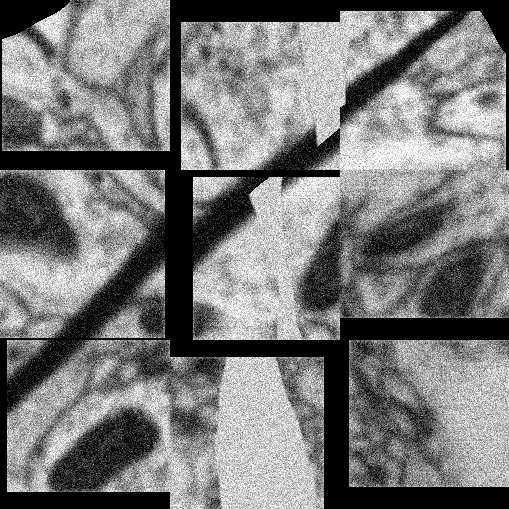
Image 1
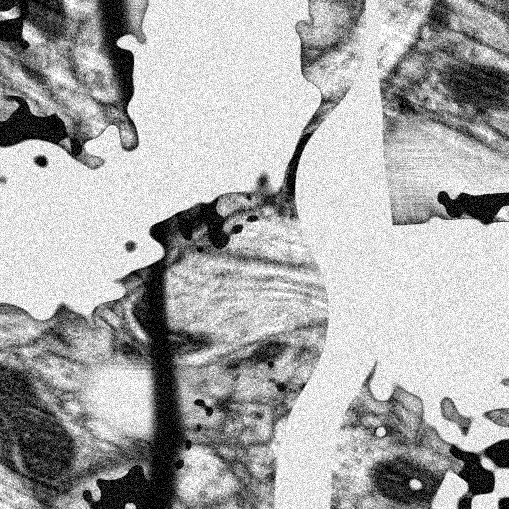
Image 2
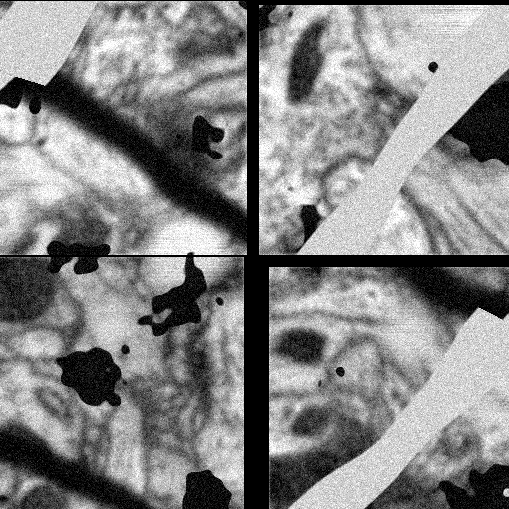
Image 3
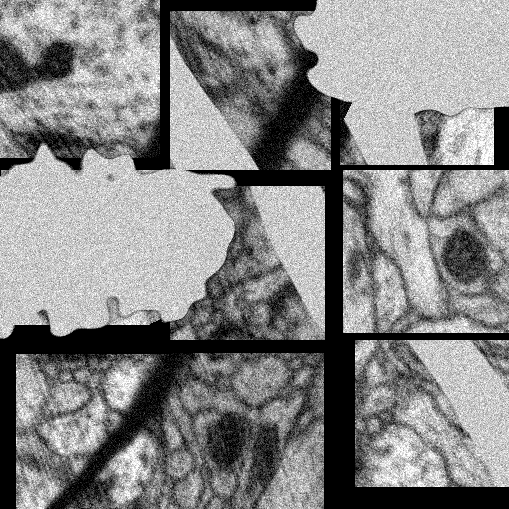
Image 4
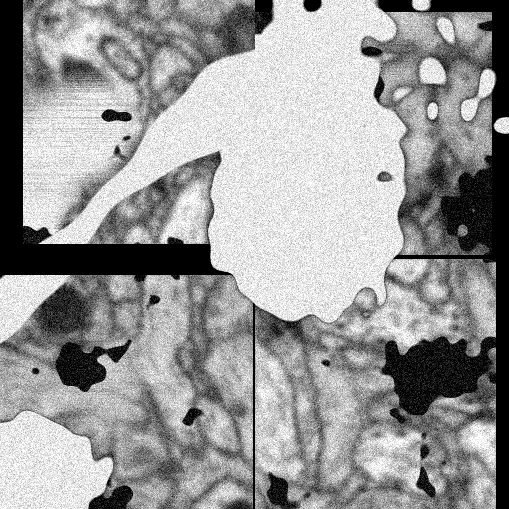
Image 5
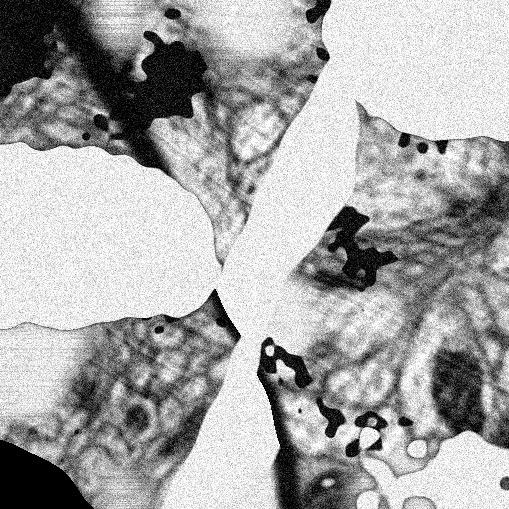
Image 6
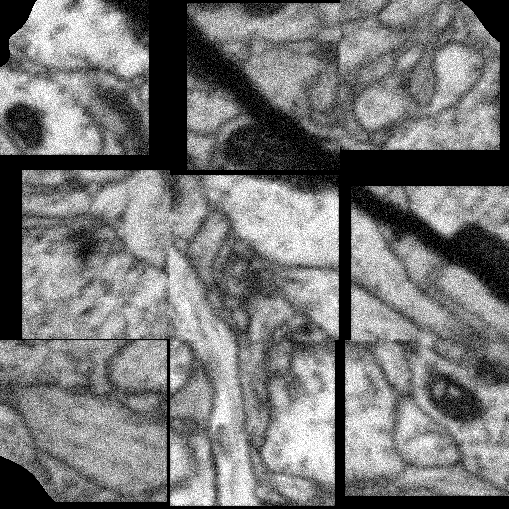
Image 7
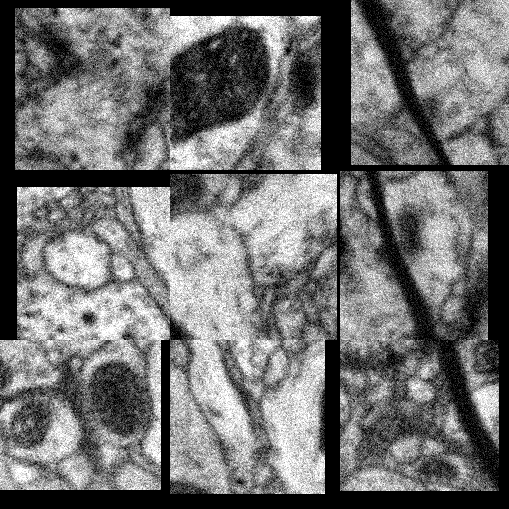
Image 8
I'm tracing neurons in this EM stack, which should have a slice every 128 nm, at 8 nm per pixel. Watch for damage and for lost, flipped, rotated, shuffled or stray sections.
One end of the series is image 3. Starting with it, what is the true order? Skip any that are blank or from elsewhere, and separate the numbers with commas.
3, 5, 4, 6, 8, 1, 7, 2

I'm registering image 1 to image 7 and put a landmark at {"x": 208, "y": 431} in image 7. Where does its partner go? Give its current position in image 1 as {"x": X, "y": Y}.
{"x": 116, "y": 98}

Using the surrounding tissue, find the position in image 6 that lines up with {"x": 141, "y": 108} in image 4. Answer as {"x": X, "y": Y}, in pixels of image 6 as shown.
{"x": 198, "y": 174}

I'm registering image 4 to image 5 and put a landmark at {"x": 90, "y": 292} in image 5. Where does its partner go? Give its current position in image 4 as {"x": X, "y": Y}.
{"x": 200, "y": 451}

